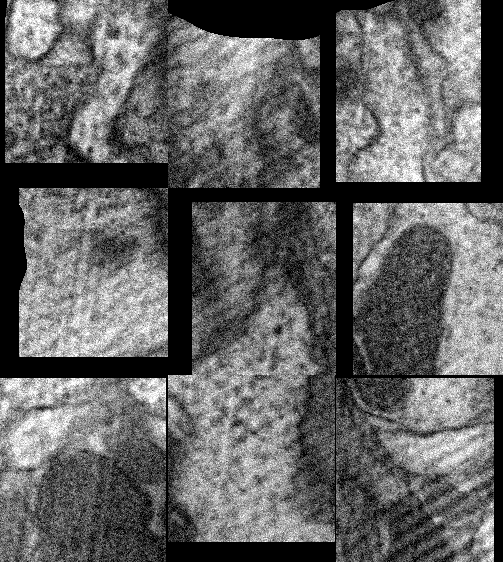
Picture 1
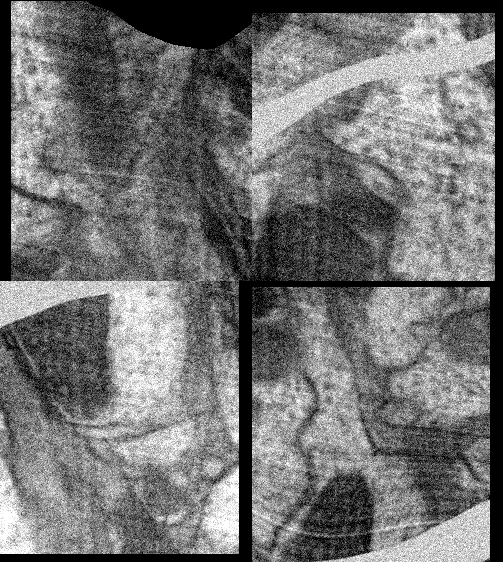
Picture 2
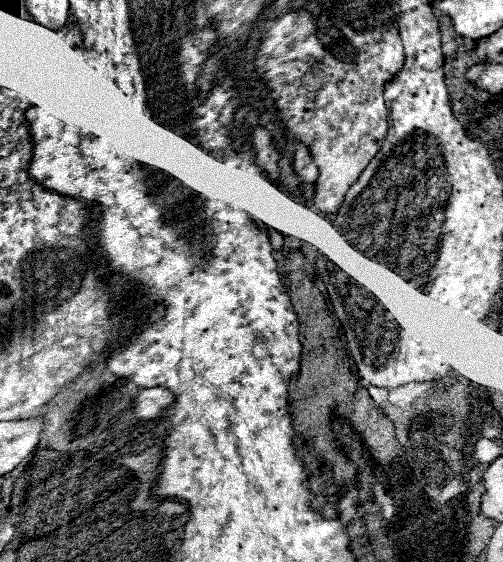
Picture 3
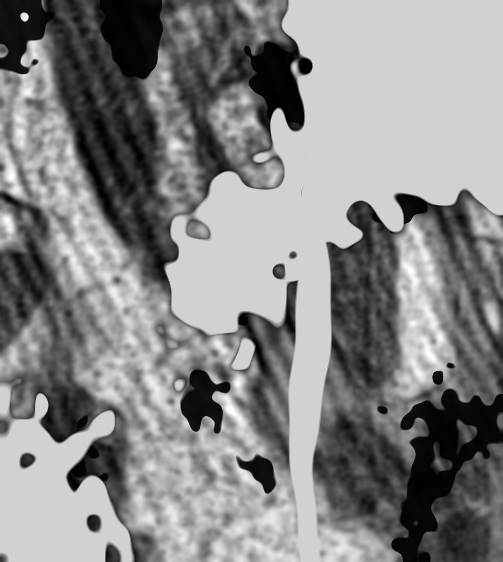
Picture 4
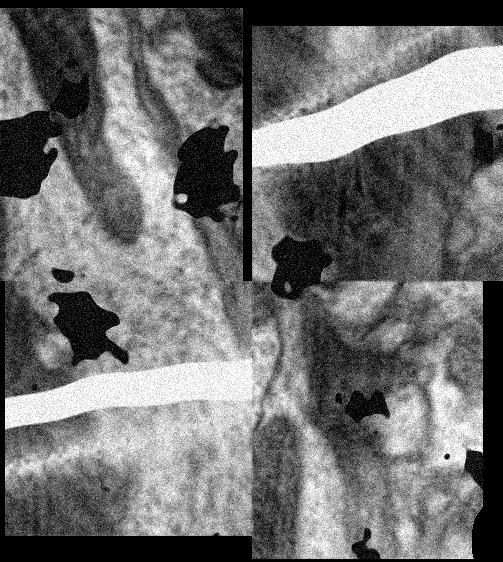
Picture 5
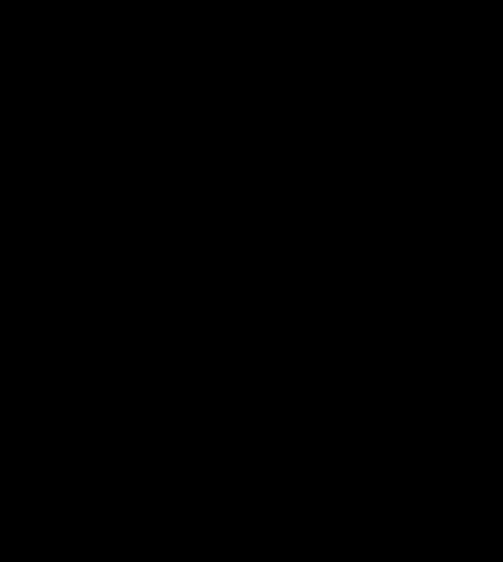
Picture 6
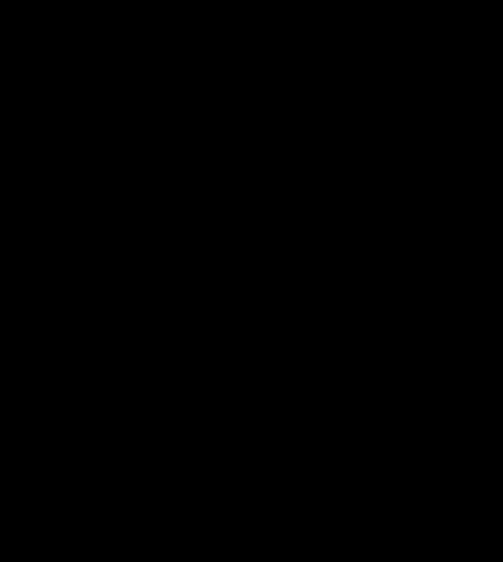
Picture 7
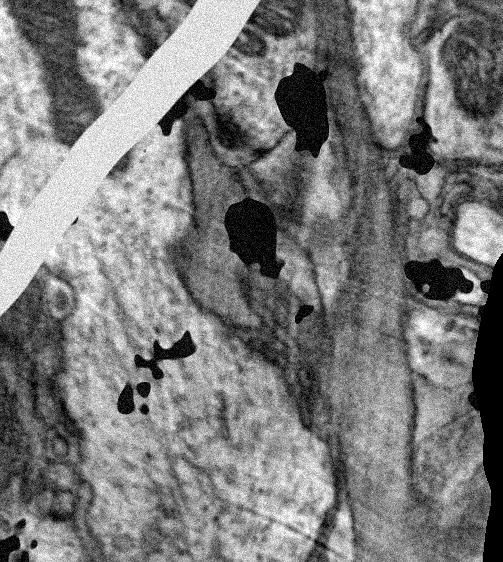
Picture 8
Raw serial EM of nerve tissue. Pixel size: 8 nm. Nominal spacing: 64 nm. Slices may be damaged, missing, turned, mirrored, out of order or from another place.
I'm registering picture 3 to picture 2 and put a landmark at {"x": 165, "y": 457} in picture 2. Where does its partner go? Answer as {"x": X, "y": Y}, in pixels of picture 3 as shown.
{"x": 441, "y": 433}

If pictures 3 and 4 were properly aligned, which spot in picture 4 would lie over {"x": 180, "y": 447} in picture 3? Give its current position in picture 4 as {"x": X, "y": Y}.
{"x": 141, "y": 483}

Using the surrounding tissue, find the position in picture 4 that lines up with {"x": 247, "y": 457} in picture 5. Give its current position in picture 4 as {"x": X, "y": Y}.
{"x": 270, "y": 513}

